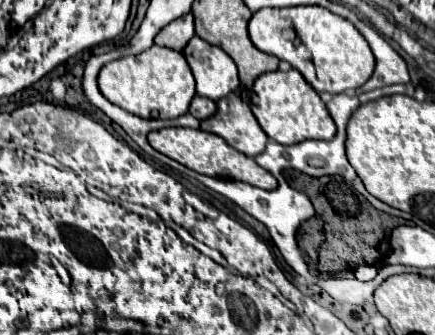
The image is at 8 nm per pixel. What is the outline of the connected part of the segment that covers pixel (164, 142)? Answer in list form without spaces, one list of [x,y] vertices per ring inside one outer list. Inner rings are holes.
[[[171,127],[159,129],[155,133],[149,133],[149,145],[153,149],[157,149],[159,153],[175,159],[177,163],[199,171],[201,175],[211,175],[211,177],[227,177],[235,181],[243,181],[261,189],[275,189],[277,187],[277,179],[265,171],[263,167],[259,167],[251,157],[239,153],[237,149],[233,149],[231,145],[227,145],[225,139],[221,139],[219,135],[201,131],[200,128],[192,129],[187,127]]]

